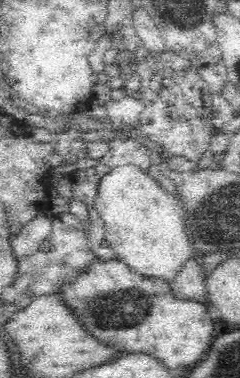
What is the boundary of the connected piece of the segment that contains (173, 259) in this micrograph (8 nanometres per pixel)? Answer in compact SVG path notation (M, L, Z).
M135 165L114 168L108 172L98 186L98 195L94 200L101 220L104 222L104 238L107 246L115 252L116 259L127 265L131 272L147 279L161 279L171 285L187 261L195 257L192 245L189 244L189 233L186 230L184 211L180 200L163 189L156 181Z

